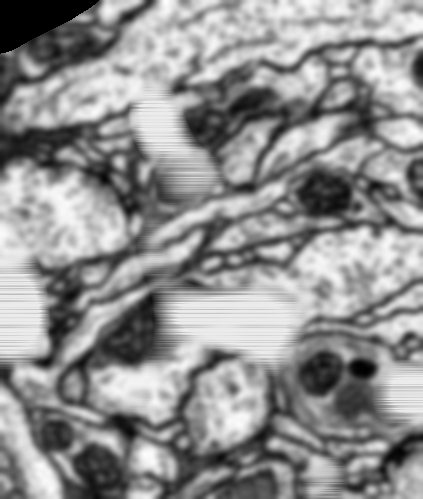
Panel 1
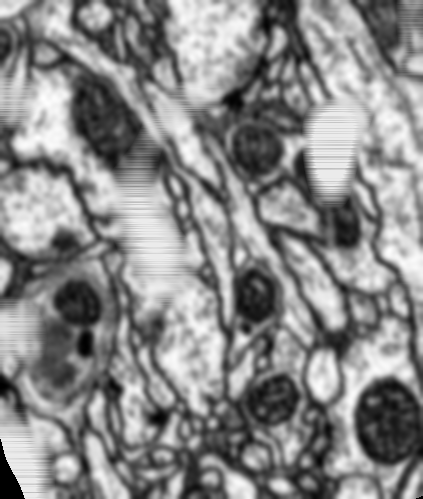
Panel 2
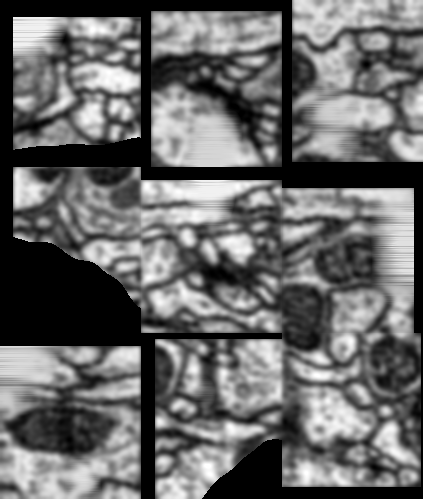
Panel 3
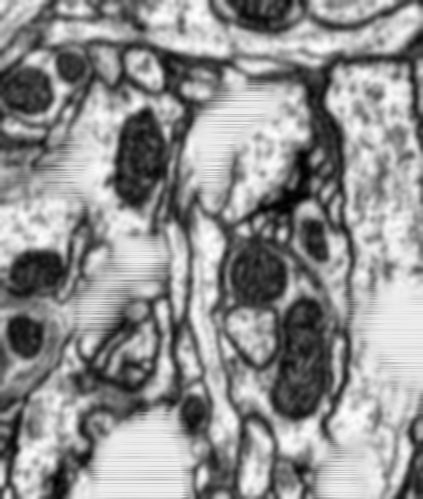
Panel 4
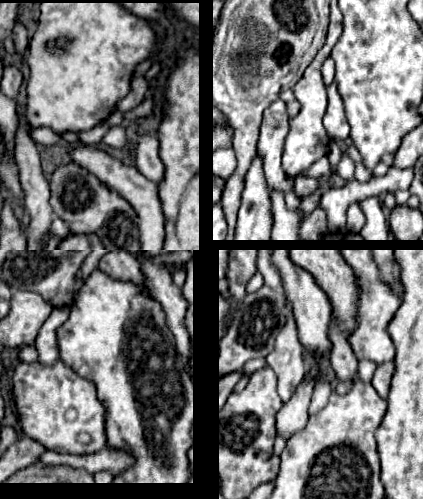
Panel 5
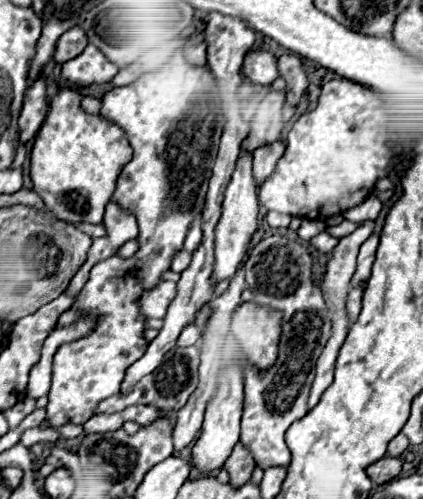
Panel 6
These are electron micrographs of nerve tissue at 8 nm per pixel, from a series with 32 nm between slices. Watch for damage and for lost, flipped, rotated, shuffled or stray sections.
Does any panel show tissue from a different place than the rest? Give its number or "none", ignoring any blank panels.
none

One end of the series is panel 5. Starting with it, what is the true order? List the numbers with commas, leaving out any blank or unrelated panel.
5, 1, 2, 6, 3, 4

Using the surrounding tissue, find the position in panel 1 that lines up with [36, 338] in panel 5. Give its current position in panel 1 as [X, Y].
[167, 441]

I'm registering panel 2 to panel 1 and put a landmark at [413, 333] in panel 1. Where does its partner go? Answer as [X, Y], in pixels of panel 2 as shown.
[123, 392]

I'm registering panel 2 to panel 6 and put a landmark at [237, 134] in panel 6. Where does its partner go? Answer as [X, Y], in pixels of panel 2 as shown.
[130, 80]

